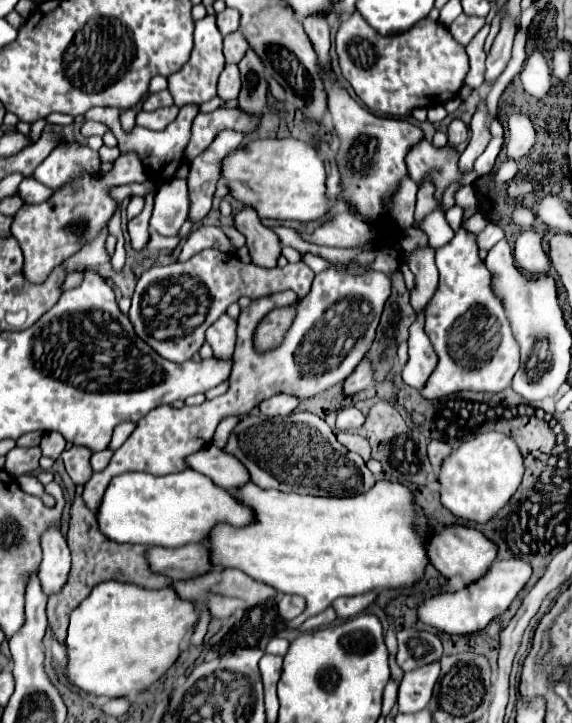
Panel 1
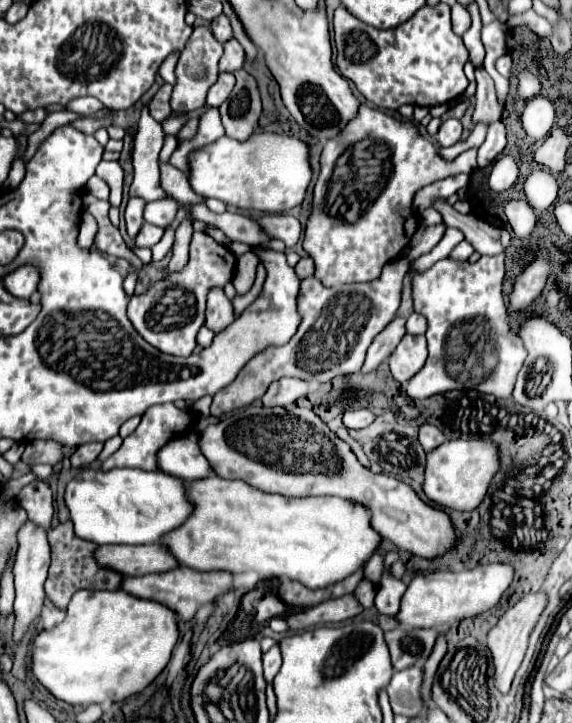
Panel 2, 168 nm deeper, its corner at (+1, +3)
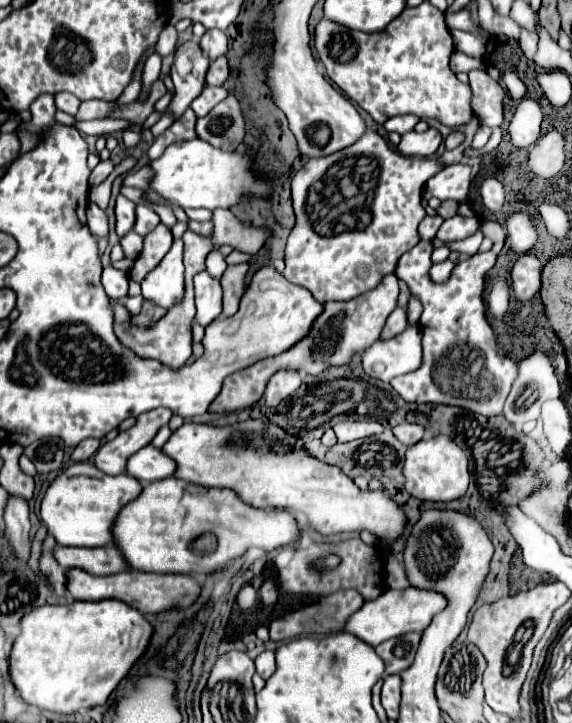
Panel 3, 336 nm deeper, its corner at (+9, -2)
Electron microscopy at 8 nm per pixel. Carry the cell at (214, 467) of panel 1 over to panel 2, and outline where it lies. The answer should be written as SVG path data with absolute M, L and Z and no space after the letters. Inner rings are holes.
M197 433L177 435L167 443L167 447L159 449L159 471L173 475L175 479L195 481L211 475L211 467L203 453L199 451Z

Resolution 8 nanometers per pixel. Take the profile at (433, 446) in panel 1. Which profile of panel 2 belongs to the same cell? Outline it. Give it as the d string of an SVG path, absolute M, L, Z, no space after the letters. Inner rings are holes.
M423 423L419 427L419 443L423 445L425 451L431 451L435 447L439 447L445 441L445 435L441 433L439 427L431 425L431 423Z

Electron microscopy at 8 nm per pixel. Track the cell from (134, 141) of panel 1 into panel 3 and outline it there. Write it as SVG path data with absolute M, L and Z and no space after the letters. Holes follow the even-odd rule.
M61 92L59 96L55 96L55 104L57 104L57 110L75 116L81 102L79 102L75 96L71 96L71 94L67 94L67 92Z

